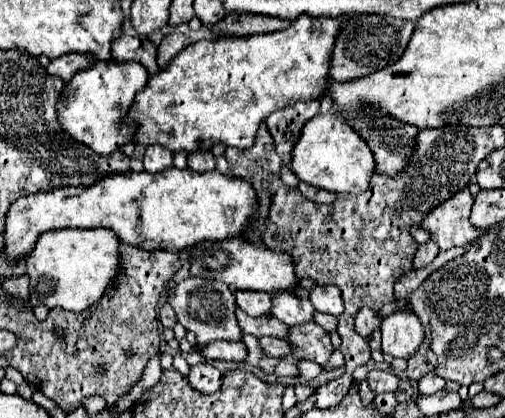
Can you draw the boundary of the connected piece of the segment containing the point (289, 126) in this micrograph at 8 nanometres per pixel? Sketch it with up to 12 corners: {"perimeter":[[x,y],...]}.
{"perimeter":[[311,99],[277,109],[265,121],[285,165],[303,125],[319,113]]}

